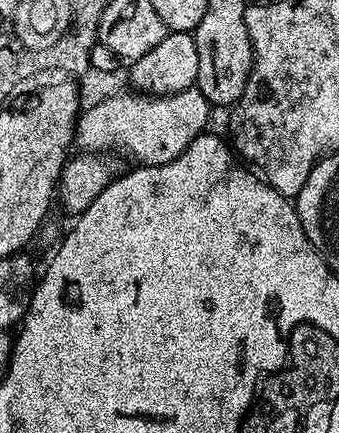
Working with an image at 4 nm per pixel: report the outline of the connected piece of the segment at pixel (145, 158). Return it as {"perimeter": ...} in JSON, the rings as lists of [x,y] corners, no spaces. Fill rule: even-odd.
{"perimeter":[[[197,87],[185,89],[179,93],[173,93],[167,97],[155,97],[153,95],[147,95],[137,91],[129,92],[130,93],[114,93],[111,95],[111,97],[106,97],[103,99],[103,101],[96,102],[91,109],[83,108],[81,112],[79,112],[78,126],[76,126],[74,129],[74,139],[79,150],[93,153],[95,155],[110,155],[106,154],[110,152],[127,153],[128,156],[135,157],[135,159],[138,160],[135,162],[141,163],[142,165],[163,165],[164,163],[168,163],[172,159],[176,159],[179,155],[181,155],[185,149],[190,146],[192,139],[196,139],[202,133],[207,132],[209,125],[206,124],[208,124],[210,121],[210,112],[212,112],[212,106],[209,99],[207,99],[207,97],[205,97]]]}

